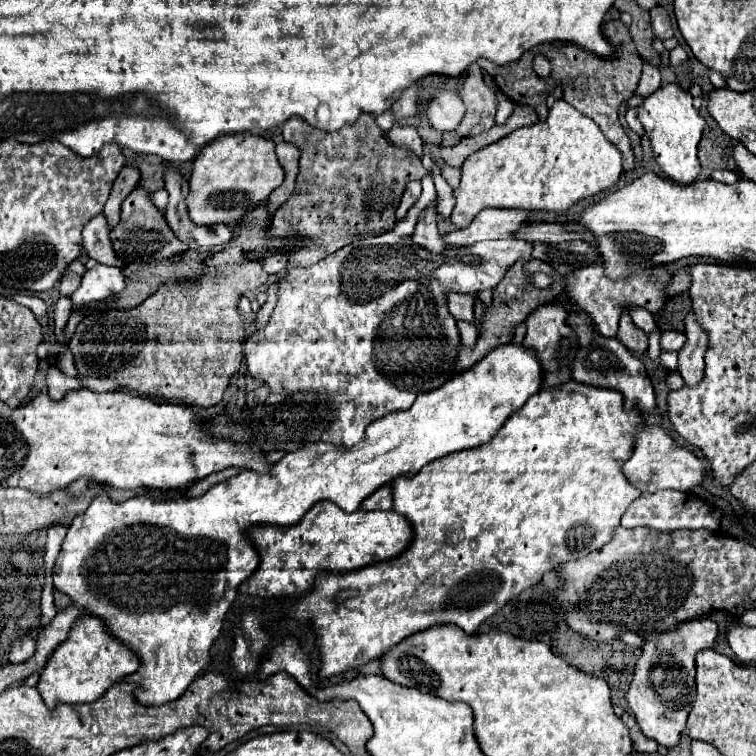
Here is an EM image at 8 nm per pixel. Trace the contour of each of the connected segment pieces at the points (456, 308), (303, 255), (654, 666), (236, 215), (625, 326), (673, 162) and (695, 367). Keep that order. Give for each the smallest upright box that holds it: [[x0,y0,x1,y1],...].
[[445,292,473,320],[271,112,427,268],[625,620,717,746],[185,132,285,226],[617,314,649,354],[639,84,705,186],[679,314,707,386]]

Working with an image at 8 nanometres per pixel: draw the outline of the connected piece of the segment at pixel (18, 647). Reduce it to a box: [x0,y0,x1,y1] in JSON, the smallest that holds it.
[7,634,35,664]

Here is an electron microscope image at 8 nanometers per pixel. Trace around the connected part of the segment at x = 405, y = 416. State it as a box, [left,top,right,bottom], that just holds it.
[53,342,543,706]

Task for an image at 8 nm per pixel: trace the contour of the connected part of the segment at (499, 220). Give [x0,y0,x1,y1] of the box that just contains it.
[441,208,529,248]

